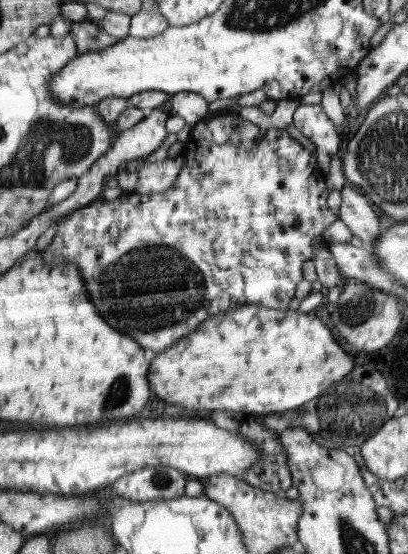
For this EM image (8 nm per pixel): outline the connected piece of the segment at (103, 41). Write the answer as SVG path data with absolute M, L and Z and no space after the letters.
M71 20L70 35L76 42L79 53L99 52L107 46L113 46L119 42L119 37L113 37L105 33L95 21Z

